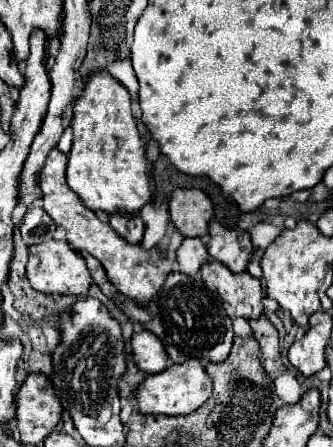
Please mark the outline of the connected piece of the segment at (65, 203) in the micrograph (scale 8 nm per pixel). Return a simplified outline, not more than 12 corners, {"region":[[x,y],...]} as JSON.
{"region":[[58,149],[46,159],[44,211],[76,251],[102,263],[138,305],[170,275],[158,247],[126,243],[66,183]]}

